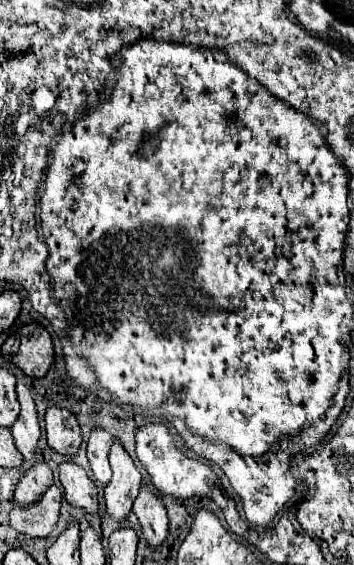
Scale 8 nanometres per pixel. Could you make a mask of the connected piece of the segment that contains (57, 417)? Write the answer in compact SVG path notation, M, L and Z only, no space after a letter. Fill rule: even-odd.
M50 406L46 412L46 438L48 438L48 446L54 452L66 458L72 458L82 444L80 426L74 414L70 414L68 410Z

